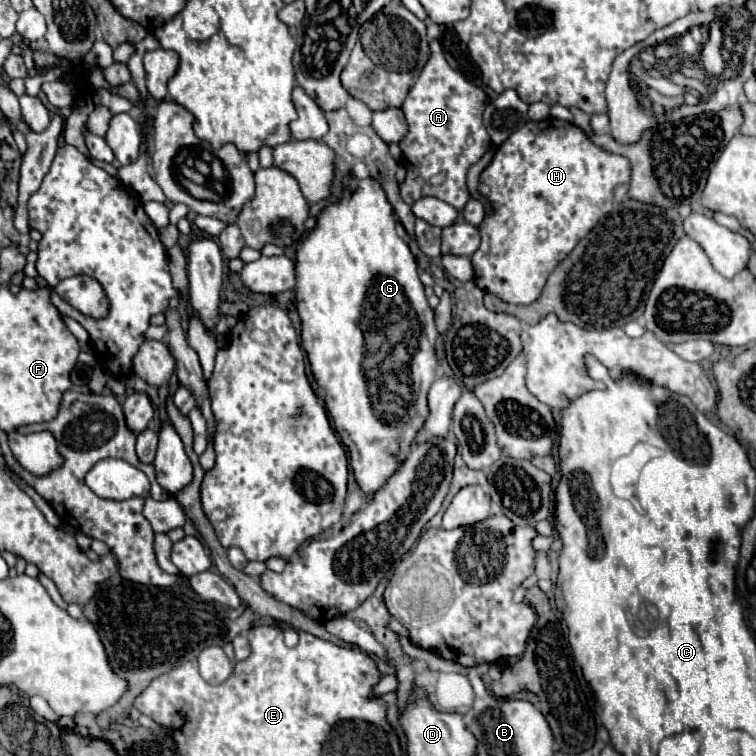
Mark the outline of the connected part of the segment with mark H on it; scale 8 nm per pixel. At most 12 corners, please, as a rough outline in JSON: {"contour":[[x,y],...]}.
{"contour":[[529,120],[479,192],[475,284],[535,302],[613,210],[627,158]]}

